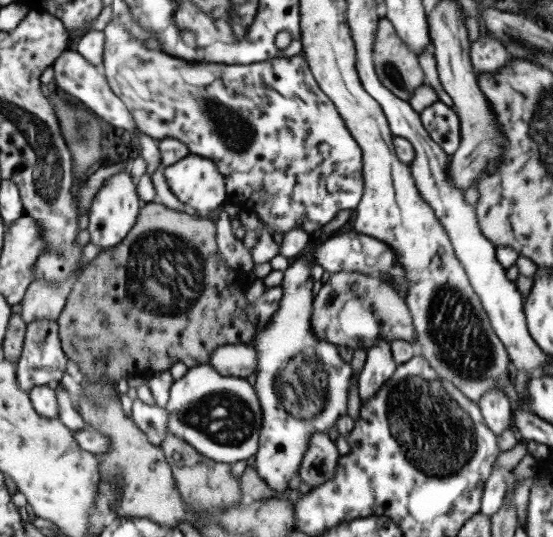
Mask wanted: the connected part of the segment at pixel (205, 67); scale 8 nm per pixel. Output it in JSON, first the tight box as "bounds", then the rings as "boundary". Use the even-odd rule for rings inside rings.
{"bounds":[102,20,364,236],"boundary":[[[110,20],[103,29],[105,44],[103,47],[102,72],[107,79],[111,90],[126,104],[128,111],[133,115],[137,128],[157,141],[164,138],[178,139],[187,145],[190,154],[200,155],[211,159],[218,172],[224,177],[226,185],[225,203],[237,206],[240,212],[254,213],[258,219],[266,223],[269,233],[280,232],[282,236],[292,229],[300,228],[309,235],[323,228],[332,221],[342,210],[355,209],[364,193],[364,165],[362,162],[362,148],[352,137],[344,120],[340,117],[332,100],[319,88],[313,73],[310,71],[304,55],[275,56],[274,59],[251,63],[250,65],[218,65],[218,63],[194,63],[168,55],[160,49],[149,50],[144,42],[132,37],[119,21]]]}

